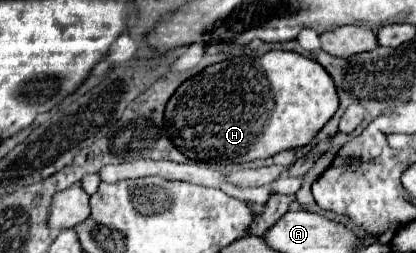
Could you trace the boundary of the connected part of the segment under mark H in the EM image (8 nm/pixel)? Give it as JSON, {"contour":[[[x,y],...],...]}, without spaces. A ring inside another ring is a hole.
{"contour":[[[273,50],[273,52],[265,52],[263,56],[239,56],[239,58],[231,58],[231,60],[223,60],[219,64],[211,64],[207,66],[207,70],[195,74],[193,78],[189,78],[187,82],[183,82],[175,94],[171,96],[171,100],[167,102],[165,106],[165,130],[167,130],[167,136],[169,140],[175,144],[177,150],[181,150],[189,160],[197,160],[197,162],[209,162],[209,164],[223,164],[223,166],[229,166],[229,164],[245,164],[245,162],[251,162],[251,160],[259,160],[259,158],[271,158],[275,156],[277,152],[283,152],[283,150],[291,150],[291,148],[301,148],[305,144],[309,144],[315,134],[325,126],[325,122],[335,114],[339,106],[339,98],[337,98],[337,92],[335,92],[335,84],[333,80],[325,74],[323,66],[317,64],[315,60],[311,58],[305,58],[297,52],[283,52],[283,50]]]}

